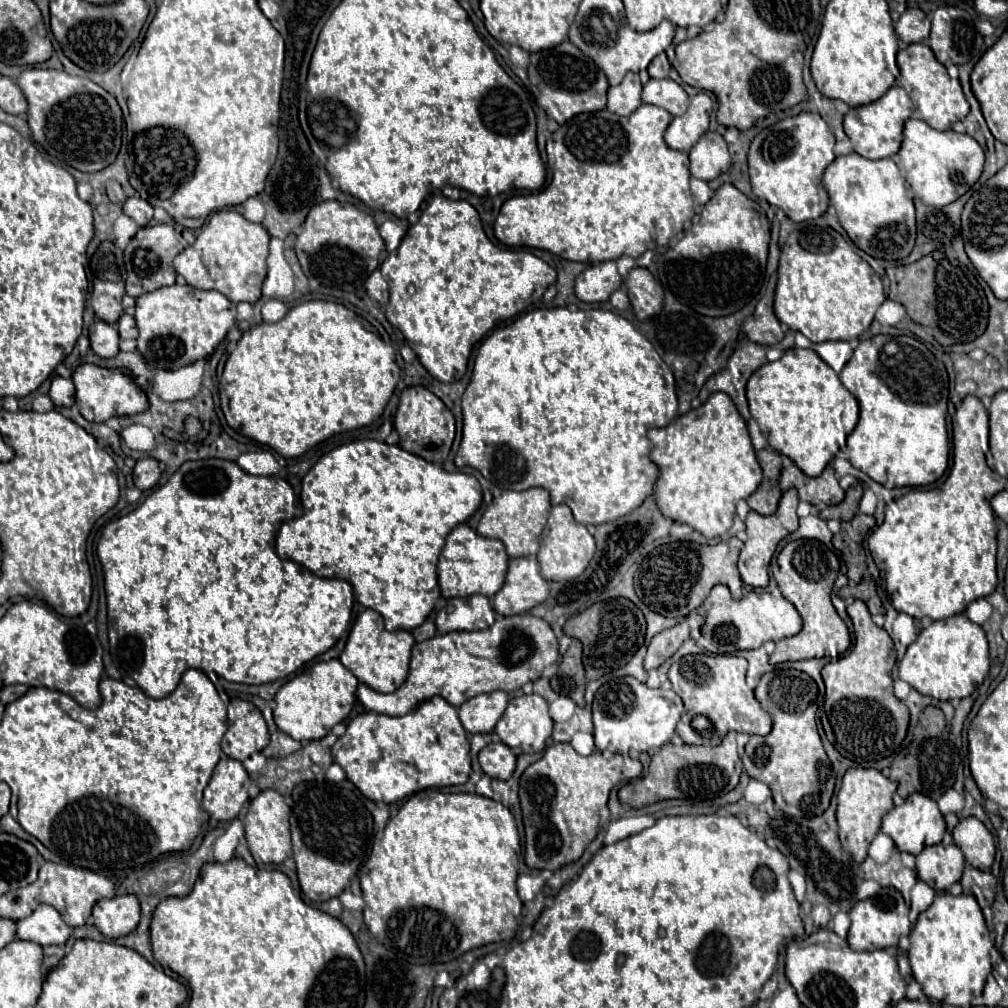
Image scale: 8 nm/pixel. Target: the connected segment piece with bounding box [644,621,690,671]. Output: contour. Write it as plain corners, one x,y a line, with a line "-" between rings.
686,621
674,625
672,629
666,629
662,633
658,633
650,645
648,645
648,653
646,653
646,661
644,661
644,669
658,669
666,659
670,659
678,647
690,637
690,627

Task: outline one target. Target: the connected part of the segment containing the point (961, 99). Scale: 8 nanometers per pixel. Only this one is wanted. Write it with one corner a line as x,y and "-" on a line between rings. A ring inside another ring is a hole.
924,43
908,45
904,51
896,55
896,63
900,73
896,77
895,84
904,88
914,103
912,118
926,121
930,127
938,131
946,131
952,129
956,121
962,121
968,115
970,105
962,93
958,79
950,79
946,67
936,61
928,45

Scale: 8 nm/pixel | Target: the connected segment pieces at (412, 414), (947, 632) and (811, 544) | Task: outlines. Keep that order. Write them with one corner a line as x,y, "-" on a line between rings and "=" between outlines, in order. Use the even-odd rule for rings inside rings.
416,385
416,387
404,389
404,393
400,395
400,405
398,405
398,411
394,417
394,429
400,435
402,449
406,449
418,457
424,457
426,461
442,463
450,453
456,425
454,416
447,407
444,407
444,403
428,389
=
954,615
942,621
932,621
918,635
898,663
898,677
922,695
938,701
952,701
972,695
988,675
988,669
988,641
982,627
972,623
966,615
=
812,539
790,541
776,557
776,565
772,568
772,576
778,581
782,595
796,607
800,613
804,627
798,635
776,641
776,651
770,655
770,663
782,661
802,661
812,657
840,657
851,644
851,633
846,623
838,617
836,609
830,603
832,585
836,581
840,569
840,561
824,543

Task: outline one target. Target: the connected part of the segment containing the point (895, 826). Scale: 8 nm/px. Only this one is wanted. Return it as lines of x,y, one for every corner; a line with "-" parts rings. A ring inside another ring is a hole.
914,793
910,795
900,807
894,807
892,811
888,811
882,819
882,831
888,833
888,837
892,837
892,841
896,841
898,851
906,851
912,855
918,855
924,847
928,845
936,845
942,841
942,835
946,831
946,823
942,813
938,811
936,801
932,801
926,795

